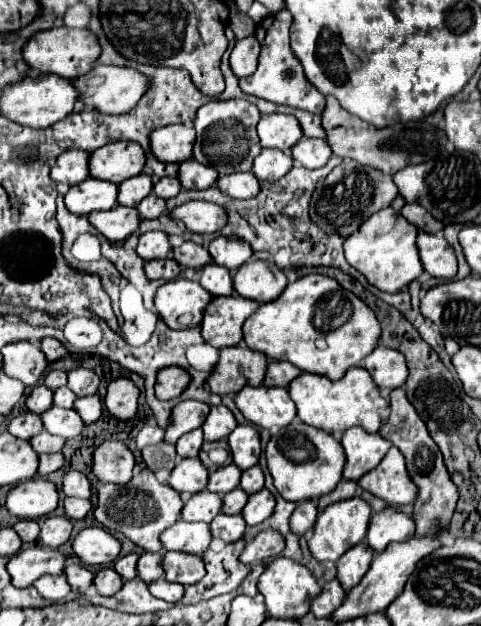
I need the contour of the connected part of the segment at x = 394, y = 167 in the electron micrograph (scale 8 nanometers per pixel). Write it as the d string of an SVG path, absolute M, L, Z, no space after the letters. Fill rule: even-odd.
M326 98L326 110L322 112L322 128L326 132L326 142L330 144L332 152L340 158L352 158L362 166L376 168L384 174L396 174L398 170L432 160L446 142L442 126L432 126L426 120L406 122L406 124L392 124L386 128L376 128L352 114L348 114L336 98Z

